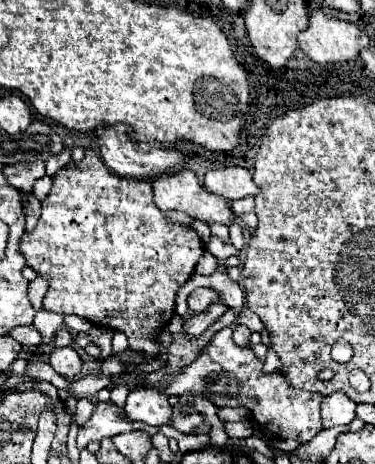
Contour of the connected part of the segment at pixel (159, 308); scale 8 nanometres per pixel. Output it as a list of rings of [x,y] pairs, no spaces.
[[[87,150],[81,162],[71,162],[53,176],[53,186],[41,202],[41,218],[31,232],[25,232],[19,250],[39,276],[49,280],[43,310],[75,314],[91,324],[123,332],[129,348],[141,352],[145,360],[161,354],[157,336],[169,324],[175,310],[177,290],[191,278],[205,252],[203,240],[189,226],[175,224],[153,204],[151,182],[121,178],[107,170],[95,150]]]

